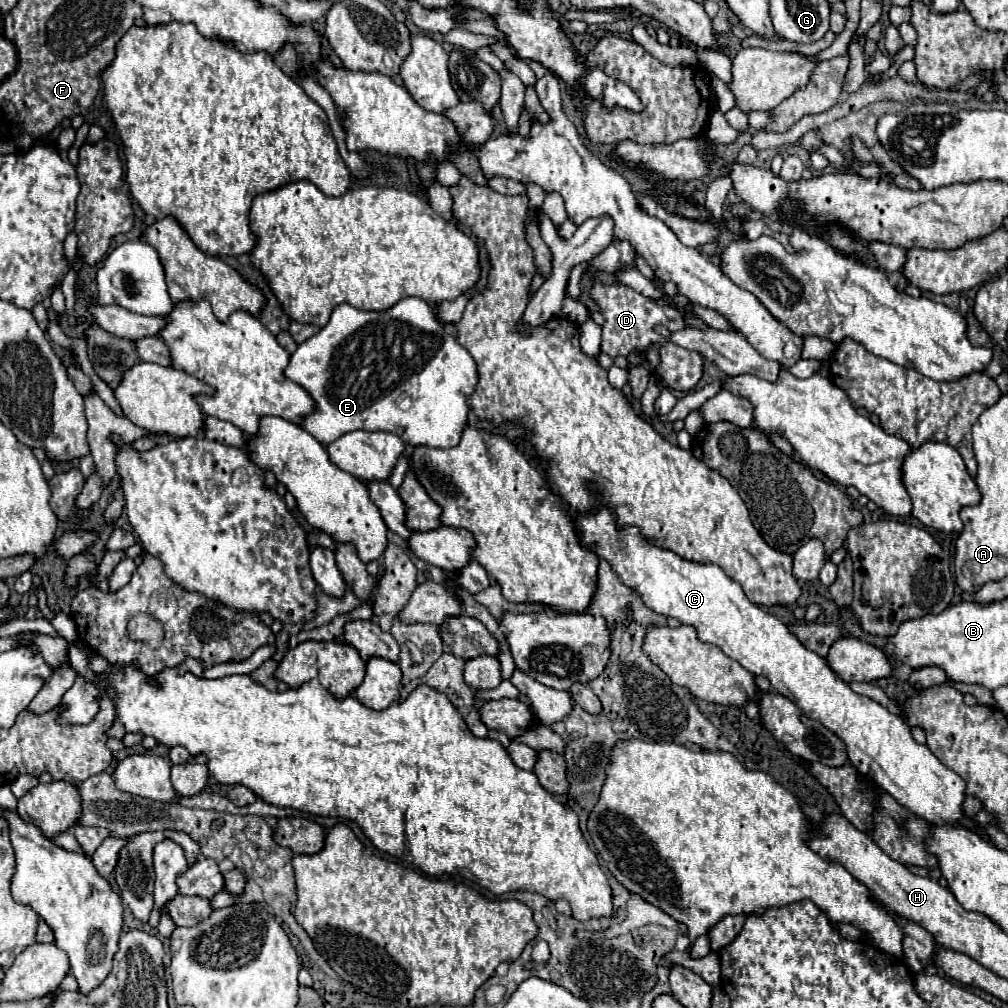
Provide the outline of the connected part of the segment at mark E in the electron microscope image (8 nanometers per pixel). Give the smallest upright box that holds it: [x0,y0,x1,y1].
[284,297,478,447]

